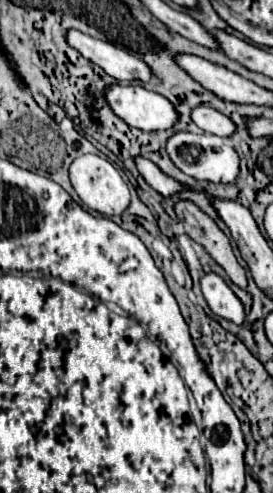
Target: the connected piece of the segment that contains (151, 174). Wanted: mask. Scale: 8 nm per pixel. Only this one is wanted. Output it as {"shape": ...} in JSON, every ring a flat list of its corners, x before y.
{"shape":[[136,156,134,162,136,162,136,168,138,168,138,172,142,174,142,178,144,178,156,192,160,192,164,198,172,198,172,196,188,190,186,184,182,184,182,182,174,180,172,176,164,174,164,172,162,172,154,162,150,162,148,158]]}

